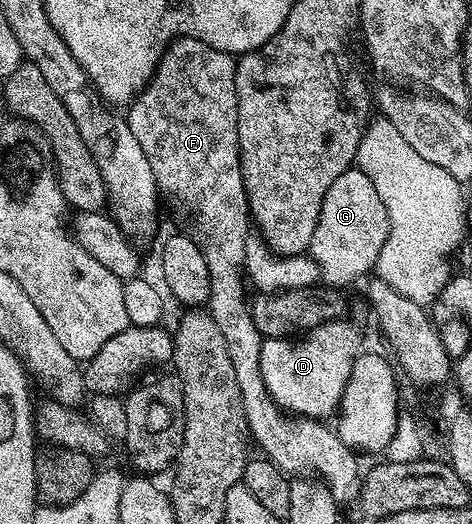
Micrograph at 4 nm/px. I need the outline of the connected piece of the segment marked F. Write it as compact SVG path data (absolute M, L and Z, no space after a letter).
M178 38L167 46L162 54L162 59L158 62L156 72L150 78L147 86L134 97L133 102L129 103L128 110L130 114L125 115L126 123L132 128L132 136L136 136L137 142L140 144L144 156L148 156L148 164L152 164L152 172L156 176L156 184L159 191L163 195L166 194L170 198L175 198L182 205L182 210L186 214L190 214L190 222L194 225L193 233L196 235L197 241L204 252L204 260L208 264L208 276L212 280L212 288L210 289L210 301L208 303L208 312L212 316L212 320L216 320L216 328L220 328L220 332L224 335L224 344L228 344L228 356L232 356L232 368L236 368L236 381L240 383L240 396L242 397L242 407L244 408L244 416L246 417L246 428L249 437L258 444L262 450L261 453L270 461L275 462L278 467L285 470L287 475L298 476L302 469L307 466L310 470L315 470L317 477L325 482L330 490L330 495L338 504L344 502L353 503L358 497L359 489L362 485L363 475L358 474L358 458L359 455L350 447L345 446L341 438L333 429L326 427L325 421L316 418L303 418L301 416L288 416L287 411L281 406L277 406L272 400L272 396L266 391L266 385L262 379L260 372L260 350L262 348L263 336L261 331L256 328L256 320L251 303L246 302L246 290L248 291L248 279L244 273L244 256L246 255L246 241L252 237L252 219L250 217L250 205L246 199L246 189L244 188L244 180L242 179L242 161L238 155L238 101L236 100L236 72L234 67L235 59L229 54L220 52L216 48L212 48L208 44L204 44L195 38Z

